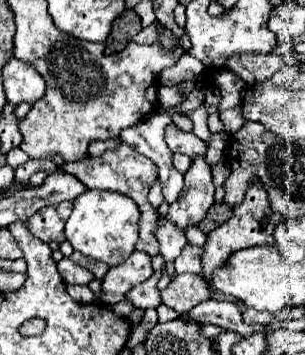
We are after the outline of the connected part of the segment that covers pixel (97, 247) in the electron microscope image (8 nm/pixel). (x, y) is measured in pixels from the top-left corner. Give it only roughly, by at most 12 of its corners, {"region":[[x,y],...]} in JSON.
{"region":[[115,191],[73,201],[65,235],[113,267],[133,253],[141,213]]}

